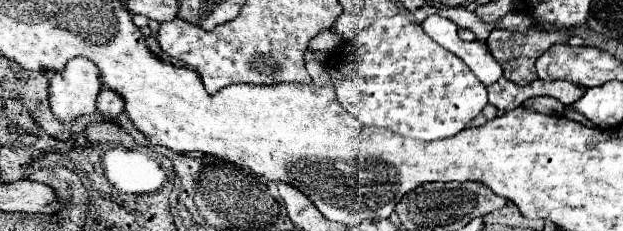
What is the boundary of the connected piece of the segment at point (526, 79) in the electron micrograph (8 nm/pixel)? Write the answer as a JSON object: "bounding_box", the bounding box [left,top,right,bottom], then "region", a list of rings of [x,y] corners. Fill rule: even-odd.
{"bounding_box":[486,29,570,85],"region":[[[494,29],[486,41],[490,53],[496,57],[496,61],[504,69],[504,77],[516,85],[530,85],[536,75],[534,61],[546,51],[546,47],[556,45],[556,43],[566,43],[570,39],[570,33],[564,29],[544,29],[544,31],[528,31],[528,33],[516,33],[516,31],[502,31]]]}

